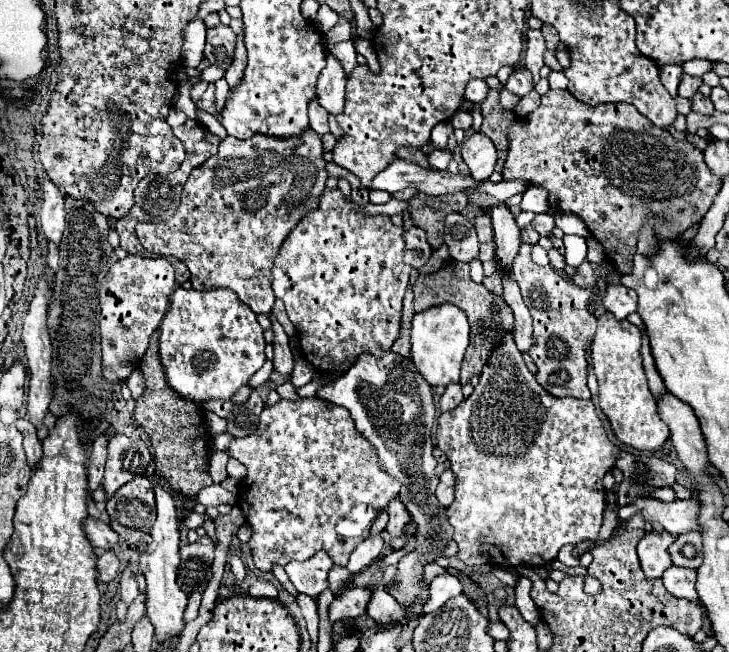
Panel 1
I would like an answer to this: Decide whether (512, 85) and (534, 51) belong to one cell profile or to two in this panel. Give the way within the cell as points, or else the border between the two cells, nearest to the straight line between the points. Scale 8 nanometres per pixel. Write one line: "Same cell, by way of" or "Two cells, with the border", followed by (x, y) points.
Two cells, with the border (521, 65), (523, 67), (526, 67), (532, 73), (532, 83), (534, 88)

